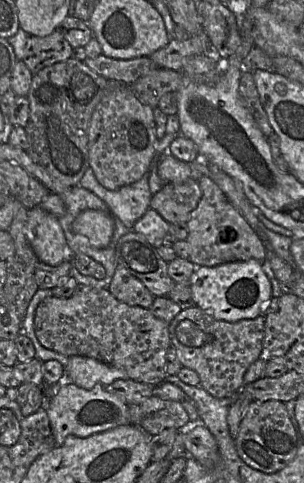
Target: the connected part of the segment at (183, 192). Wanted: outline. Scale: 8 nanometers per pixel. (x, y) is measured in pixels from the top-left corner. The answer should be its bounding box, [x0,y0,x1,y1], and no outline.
[150,180,202,224]

